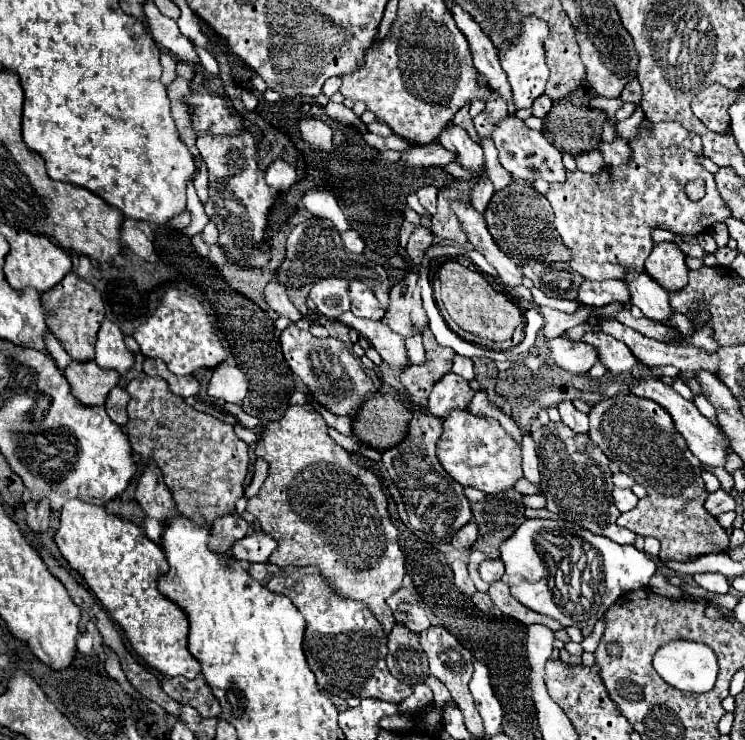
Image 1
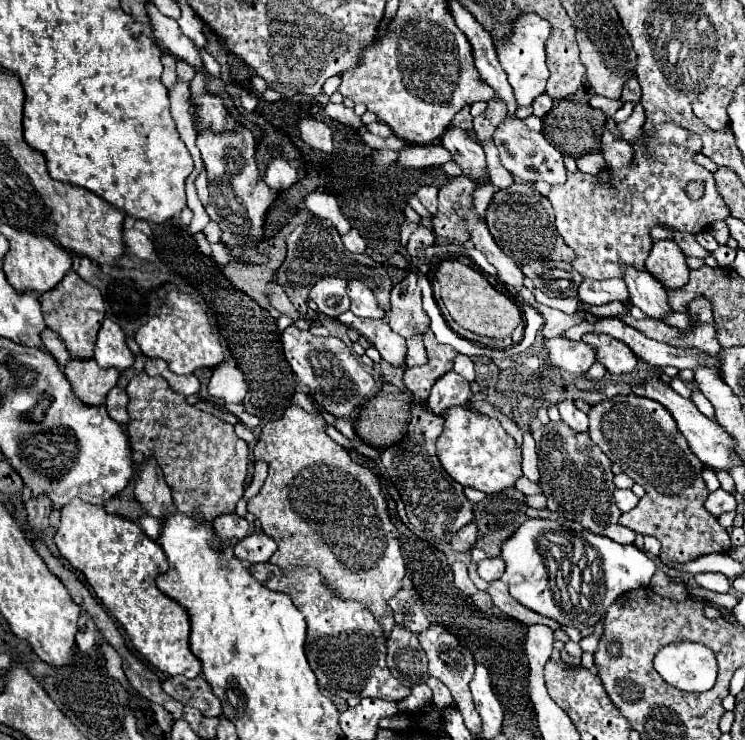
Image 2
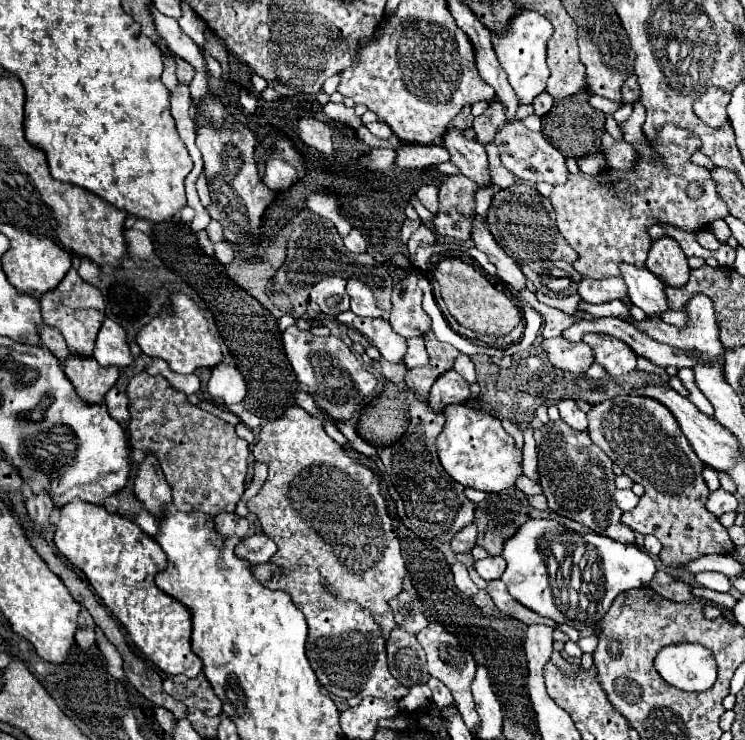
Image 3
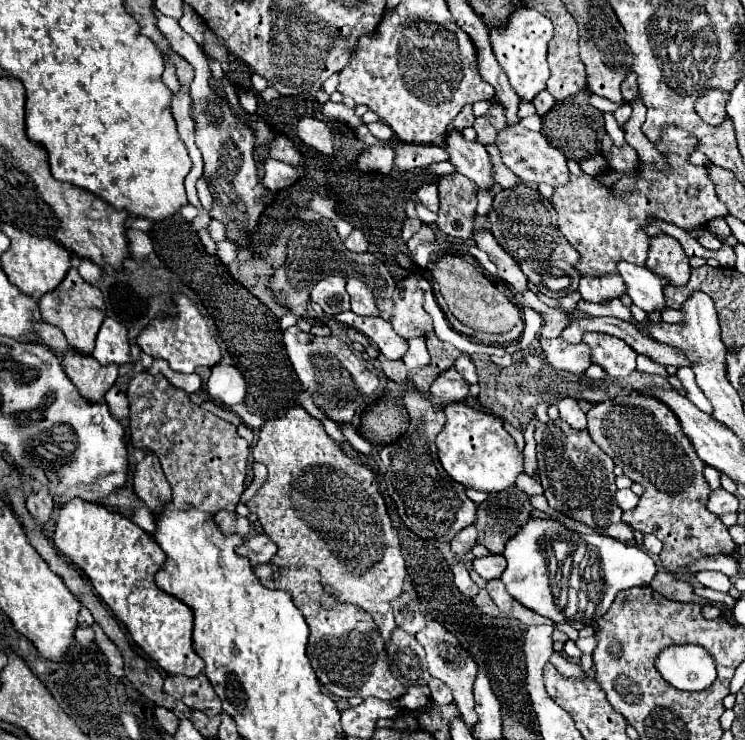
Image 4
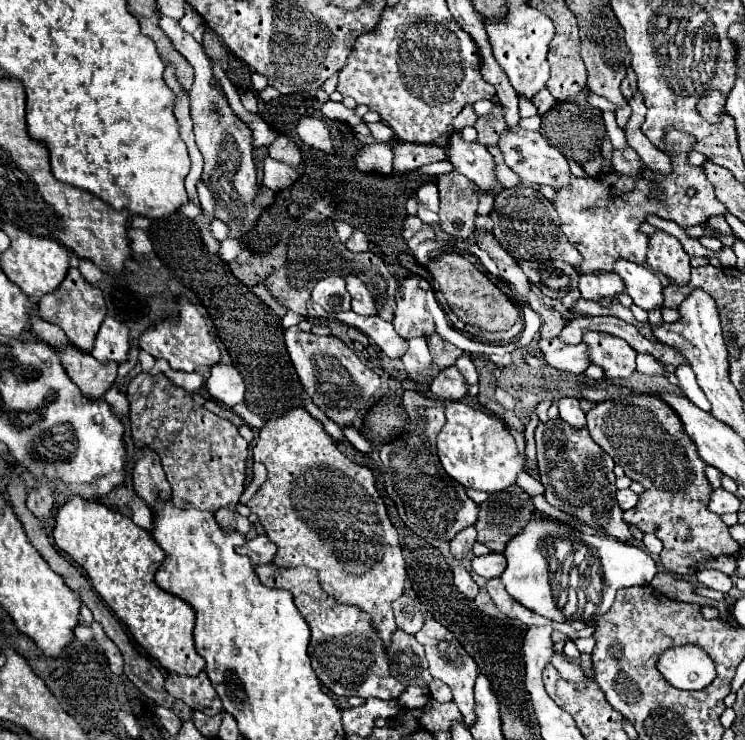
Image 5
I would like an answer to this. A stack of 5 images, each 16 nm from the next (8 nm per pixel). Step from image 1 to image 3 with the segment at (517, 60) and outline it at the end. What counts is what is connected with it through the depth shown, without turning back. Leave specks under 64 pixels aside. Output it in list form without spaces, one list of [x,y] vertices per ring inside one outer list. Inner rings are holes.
[[[518,12],[506,34],[492,36],[498,62],[508,74],[508,82],[514,88],[518,104],[532,104],[532,100],[546,88],[546,80],[550,76],[546,66],[546,42],[550,36],[552,36],[552,24],[536,12]]]

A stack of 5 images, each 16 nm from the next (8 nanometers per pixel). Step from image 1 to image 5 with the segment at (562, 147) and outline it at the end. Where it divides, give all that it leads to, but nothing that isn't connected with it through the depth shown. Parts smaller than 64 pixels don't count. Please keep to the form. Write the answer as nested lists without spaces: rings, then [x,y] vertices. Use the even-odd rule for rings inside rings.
[[[580,92],[580,96],[576,96],[576,98],[568,98],[568,100],[556,102],[542,116],[542,128],[540,128],[540,132],[568,160],[586,162],[586,160],[590,160],[590,158],[594,158],[594,156],[600,154],[600,146],[602,146],[602,138],[606,134],[606,128],[604,128],[602,112],[596,110],[596,108],[592,108],[588,104],[588,94]]]

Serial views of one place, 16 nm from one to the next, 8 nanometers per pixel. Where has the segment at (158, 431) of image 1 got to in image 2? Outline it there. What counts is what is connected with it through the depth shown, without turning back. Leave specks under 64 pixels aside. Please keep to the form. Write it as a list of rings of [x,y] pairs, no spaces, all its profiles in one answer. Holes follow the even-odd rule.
[[[140,372],[128,382],[126,392],[130,396],[130,422],[126,426],[130,446],[144,458],[158,460],[164,480],[172,490],[176,510],[206,522],[234,512],[236,502],[244,494],[248,472],[248,444],[234,434],[234,426],[190,406],[186,398],[172,392],[160,376],[152,378]]]

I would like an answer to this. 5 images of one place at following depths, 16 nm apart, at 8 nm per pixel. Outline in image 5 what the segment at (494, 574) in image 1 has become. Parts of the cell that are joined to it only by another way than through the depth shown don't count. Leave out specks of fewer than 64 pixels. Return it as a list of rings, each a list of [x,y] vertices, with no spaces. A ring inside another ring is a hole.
[[[488,554],[480,558],[472,558],[472,570],[486,580],[498,578],[504,572],[504,568],[506,568],[506,560],[502,554]]]

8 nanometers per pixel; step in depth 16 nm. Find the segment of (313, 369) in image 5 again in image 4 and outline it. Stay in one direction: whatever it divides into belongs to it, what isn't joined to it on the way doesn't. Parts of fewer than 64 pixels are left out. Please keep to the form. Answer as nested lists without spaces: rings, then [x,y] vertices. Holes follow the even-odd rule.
[[[290,326],[284,330],[284,348],[300,384],[314,398],[314,404],[334,422],[350,422],[378,392],[378,376],[336,336],[314,336],[302,332],[298,326]]]

